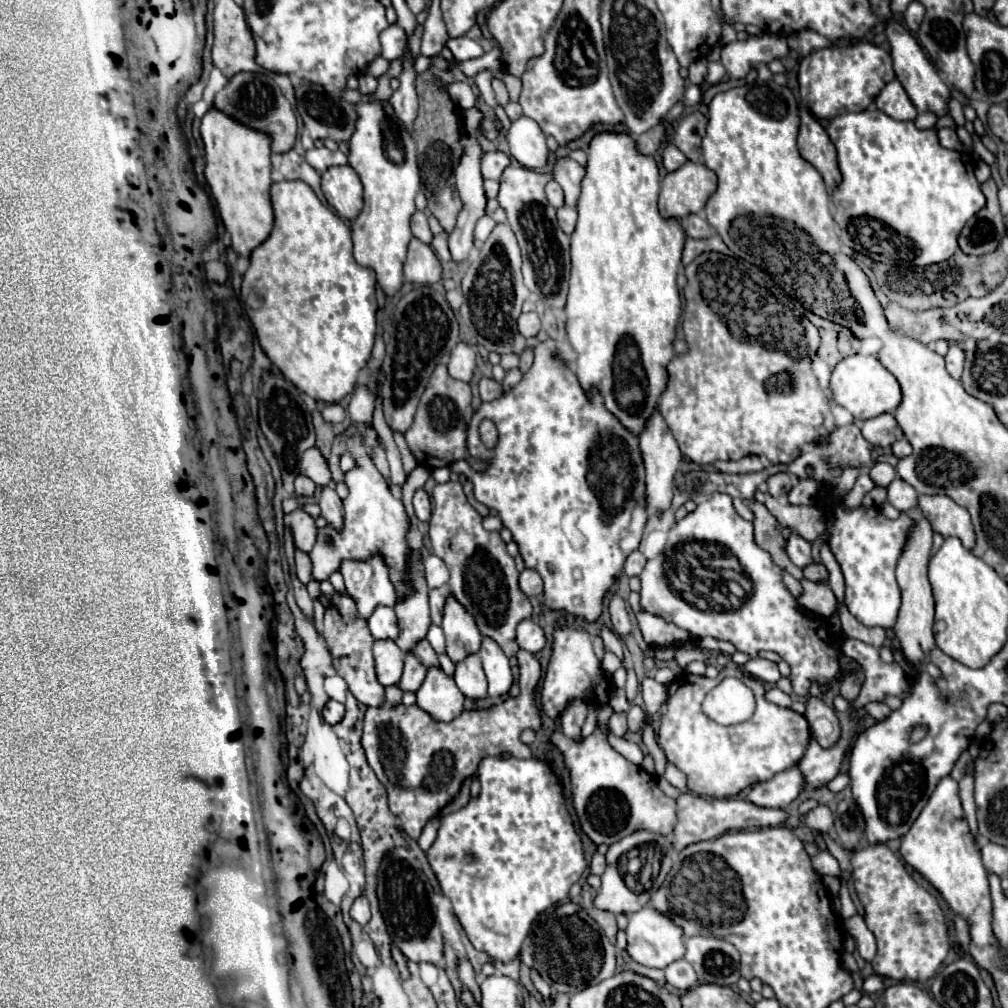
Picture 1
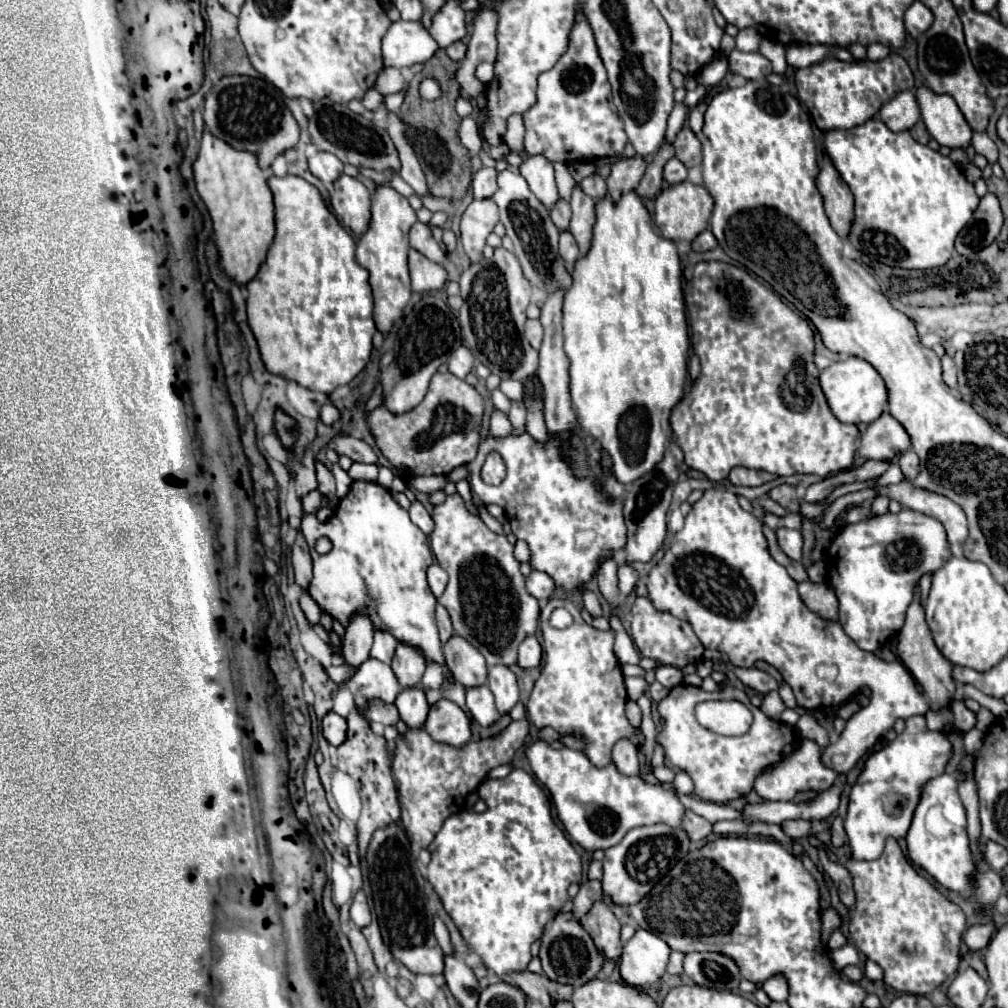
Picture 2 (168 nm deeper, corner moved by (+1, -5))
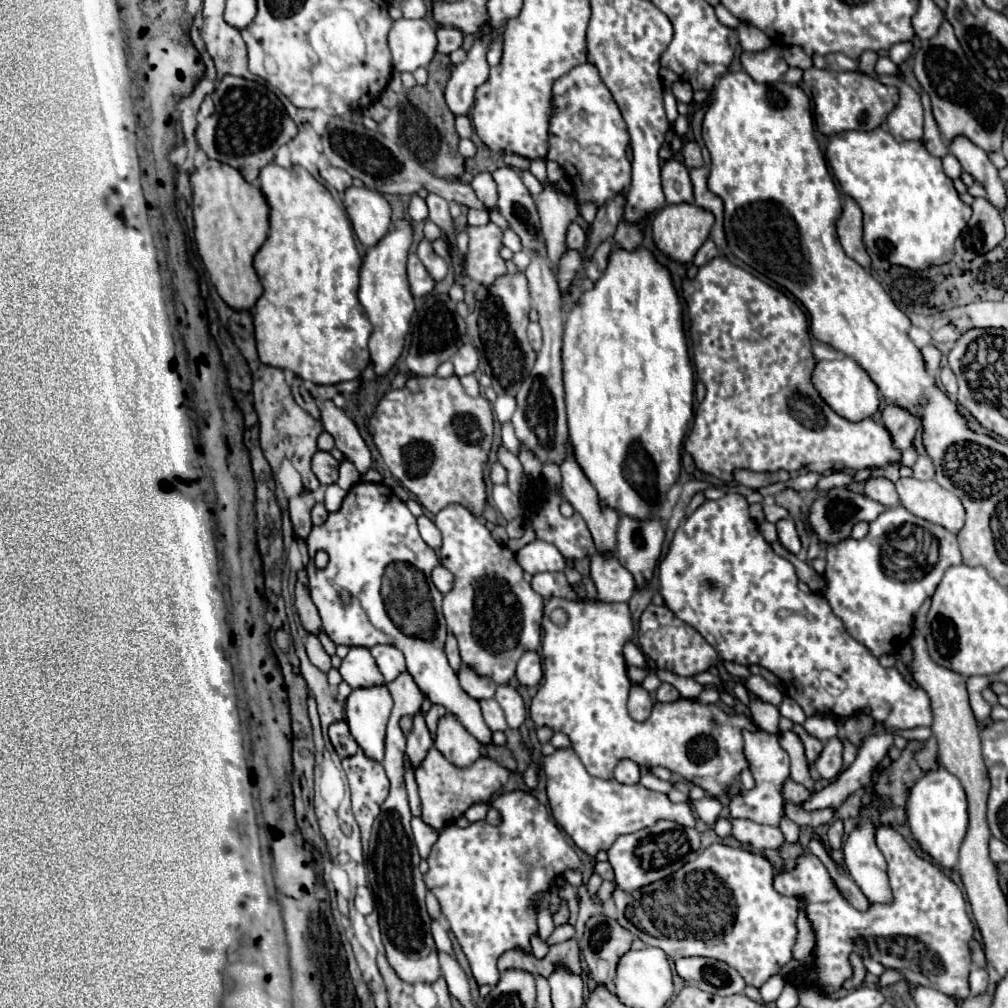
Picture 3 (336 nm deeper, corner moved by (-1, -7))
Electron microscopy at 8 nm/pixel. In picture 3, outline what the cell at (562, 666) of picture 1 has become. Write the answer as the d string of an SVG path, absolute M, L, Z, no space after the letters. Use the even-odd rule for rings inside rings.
M551 598L543 610L543 682L531 700L529 716L537 728L549 726L555 732L563 732L571 738L573 750L579 754L587 772L595 778L613 778L613 768L619 760L629 758L639 766L653 768L663 766L671 772L677 772L685 780L701 786L709 796L721 798L739 778L739 774L749 768L743 750L741 730L747 728L751 732L757 730L753 720L745 714L729 714L717 704L703 704L691 698L679 698L669 704L657 702L653 714L645 722L635 722L627 712L627 701L632 682L625 670L623 646L633 636L633 624L627 604L605 604L605 602L587 602L587 600L563 600ZM555 608L563 608L569 614L565 626L555 626L549 620L549 614Z

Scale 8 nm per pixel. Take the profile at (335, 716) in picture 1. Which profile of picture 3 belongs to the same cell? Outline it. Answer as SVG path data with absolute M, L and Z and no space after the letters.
M339 720L339 722L333 722L329 726L329 738L331 738L331 744L335 748L335 752L345 758L345 756L353 756L357 750L359 750L359 744L353 740L351 732L349 732L349 726L345 720Z

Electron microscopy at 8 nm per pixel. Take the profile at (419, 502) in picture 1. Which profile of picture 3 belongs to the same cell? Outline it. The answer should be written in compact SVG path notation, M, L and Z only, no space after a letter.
M425 514L417 518L417 524L419 524L419 532L421 532L421 538L433 548L433 550L439 550L441 546L441 532L437 530L437 526L433 524L433 520L429 520Z

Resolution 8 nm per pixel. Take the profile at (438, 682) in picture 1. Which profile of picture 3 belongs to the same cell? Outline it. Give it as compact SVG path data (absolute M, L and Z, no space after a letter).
M449 712L439 718L435 748L459 768L471 766L481 756L479 740L457 720L457 716L449 716Z

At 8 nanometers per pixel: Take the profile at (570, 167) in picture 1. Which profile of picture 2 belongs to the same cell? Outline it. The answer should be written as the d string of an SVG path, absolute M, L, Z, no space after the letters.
M577 186L573 190L571 196L571 210L573 210L573 218L571 218L571 226L569 232L573 234L579 250L583 256L587 256L591 242L593 242L593 224L595 224L595 200L589 198L587 194L581 192L581 188Z

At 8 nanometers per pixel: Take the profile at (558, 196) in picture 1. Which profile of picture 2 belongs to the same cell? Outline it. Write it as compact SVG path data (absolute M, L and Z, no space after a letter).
M559 200L553 210L551 210L551 220L557 226L559 232L569 230L569 222L571 222L571 206L565 200Z

